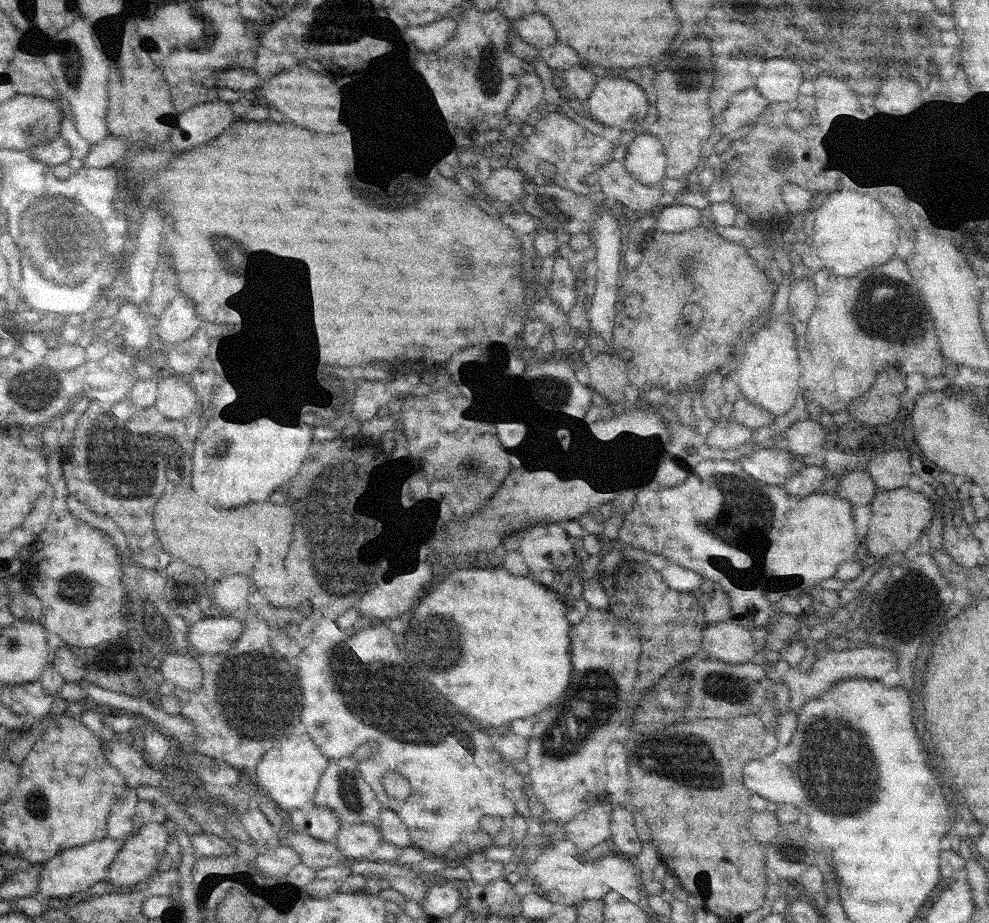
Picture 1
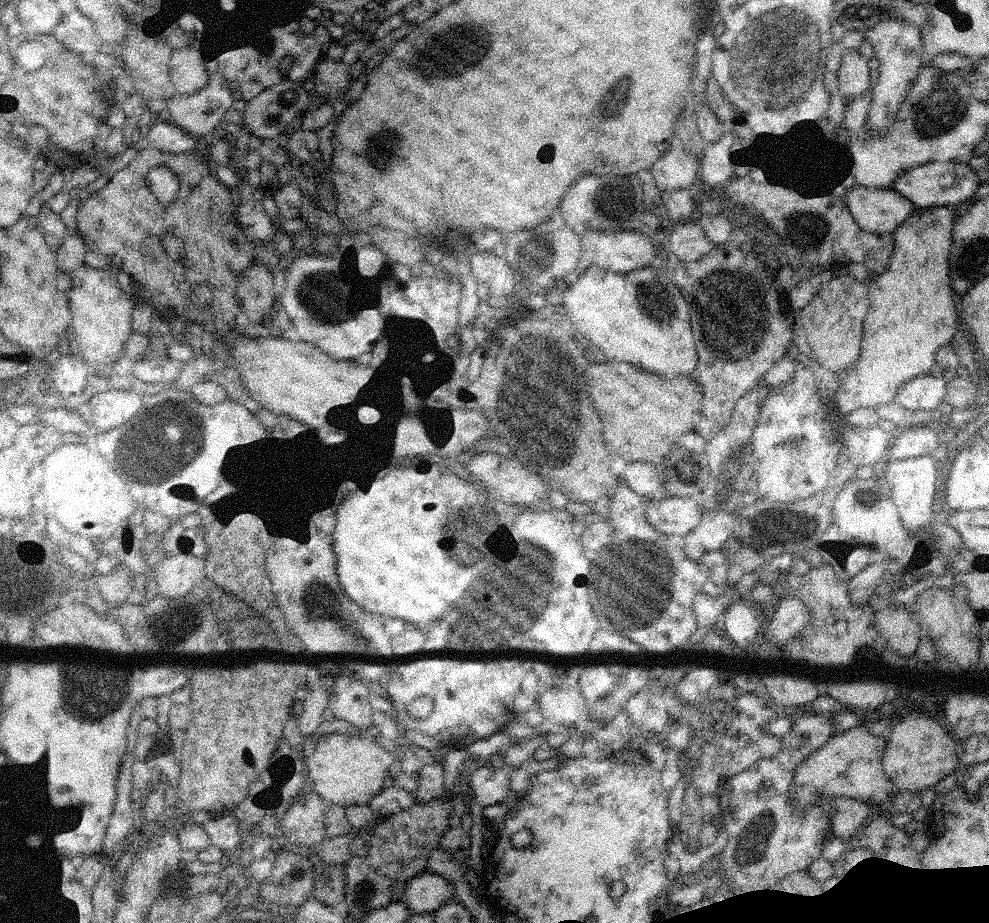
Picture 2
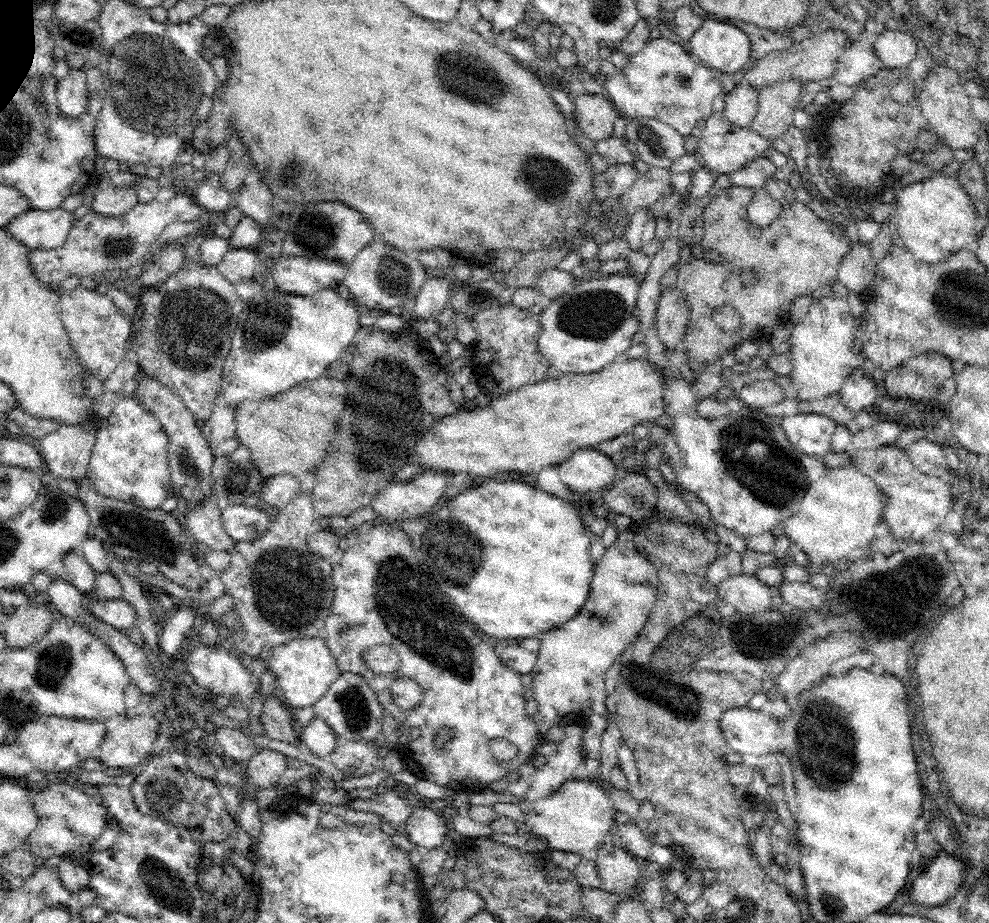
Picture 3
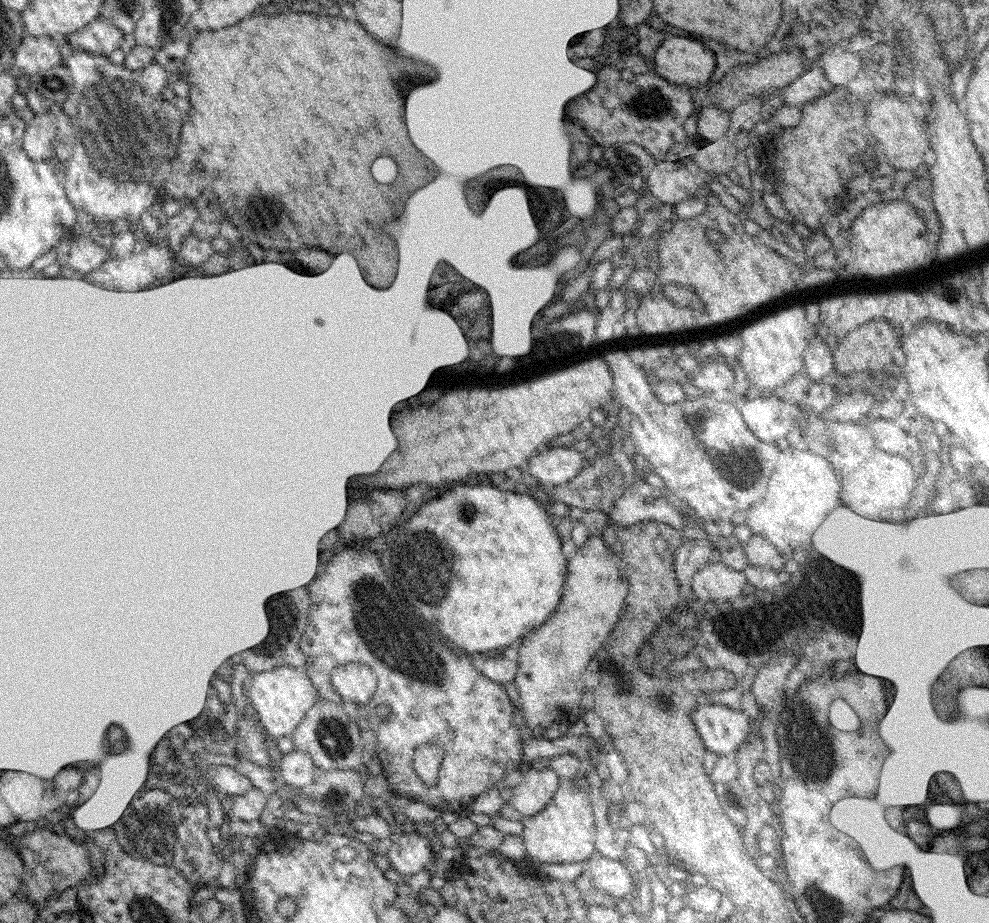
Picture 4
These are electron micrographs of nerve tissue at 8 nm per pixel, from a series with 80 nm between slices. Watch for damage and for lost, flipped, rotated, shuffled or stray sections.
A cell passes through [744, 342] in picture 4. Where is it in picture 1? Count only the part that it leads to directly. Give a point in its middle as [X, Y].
[767, 377]

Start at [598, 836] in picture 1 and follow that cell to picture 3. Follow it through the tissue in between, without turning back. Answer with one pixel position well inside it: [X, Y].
[558, 769]

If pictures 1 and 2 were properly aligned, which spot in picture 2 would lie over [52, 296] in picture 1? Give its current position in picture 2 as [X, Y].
[794, 111]

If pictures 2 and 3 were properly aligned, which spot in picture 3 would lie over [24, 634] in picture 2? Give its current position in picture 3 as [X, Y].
[896, 645]

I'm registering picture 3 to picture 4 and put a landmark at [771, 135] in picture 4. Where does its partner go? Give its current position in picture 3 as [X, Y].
[825, 111]

